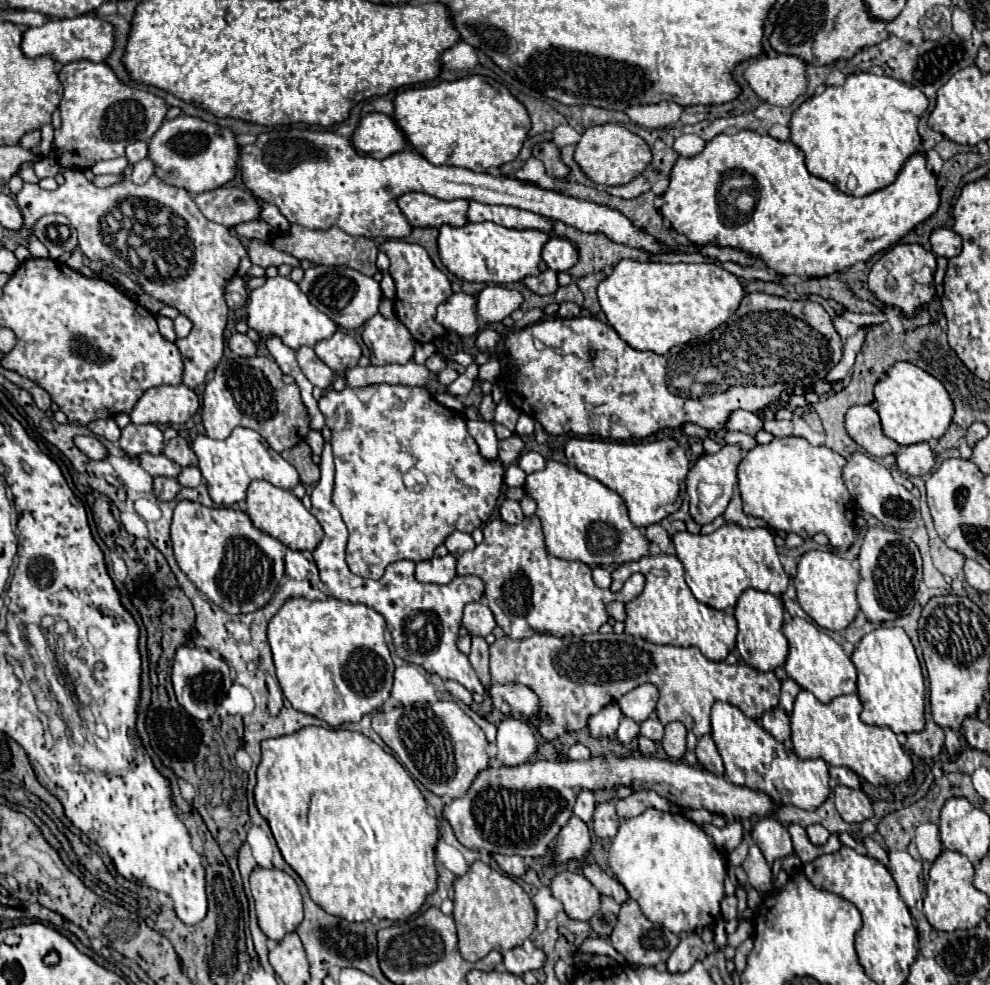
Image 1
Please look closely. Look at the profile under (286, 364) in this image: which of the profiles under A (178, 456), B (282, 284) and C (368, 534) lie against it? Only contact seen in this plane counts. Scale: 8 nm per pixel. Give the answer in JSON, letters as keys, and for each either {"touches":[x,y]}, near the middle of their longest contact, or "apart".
{"A":"apart","B":{"touches":[281,340]},"C":{"touches":[321,413]}}

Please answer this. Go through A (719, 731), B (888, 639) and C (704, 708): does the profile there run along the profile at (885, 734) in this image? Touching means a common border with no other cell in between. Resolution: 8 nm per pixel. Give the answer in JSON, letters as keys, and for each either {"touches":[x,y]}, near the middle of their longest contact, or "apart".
{"A":{"touches":[807,758]},"B":{"touches":[869,723]},"C":{"touches":[794,701]}}

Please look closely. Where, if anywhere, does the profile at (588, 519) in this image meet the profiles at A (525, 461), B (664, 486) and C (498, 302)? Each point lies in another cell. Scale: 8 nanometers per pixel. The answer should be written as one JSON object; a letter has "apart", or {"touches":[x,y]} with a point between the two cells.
{"A":{"touches":[538,470]},"B":{"touches":[606,487]},"C":"apart"}

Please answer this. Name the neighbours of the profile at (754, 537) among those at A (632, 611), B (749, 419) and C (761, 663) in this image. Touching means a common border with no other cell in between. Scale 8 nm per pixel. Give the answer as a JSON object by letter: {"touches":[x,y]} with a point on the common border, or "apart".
{"A":{"touches":[690,588]},"B":"apart","C":{"touches":[754,589]}}

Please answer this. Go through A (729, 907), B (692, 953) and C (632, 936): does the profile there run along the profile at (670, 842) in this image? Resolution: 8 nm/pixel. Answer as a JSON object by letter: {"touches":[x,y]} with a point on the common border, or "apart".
{"A":{"touches":[719,905]},"B":{"touches":[689,932]},"C":{"touches":[649,919]}}

